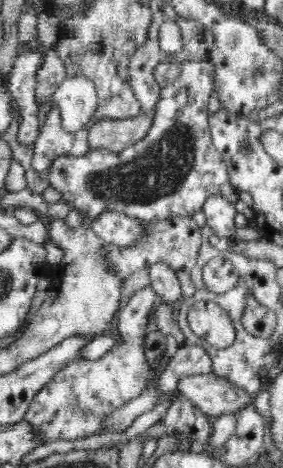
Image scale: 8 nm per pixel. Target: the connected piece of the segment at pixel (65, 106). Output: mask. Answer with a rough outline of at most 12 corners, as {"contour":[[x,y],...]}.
{"contour":[[67,77],[52,100],[63,128],[80,132],[97,110],[94,83]]}

